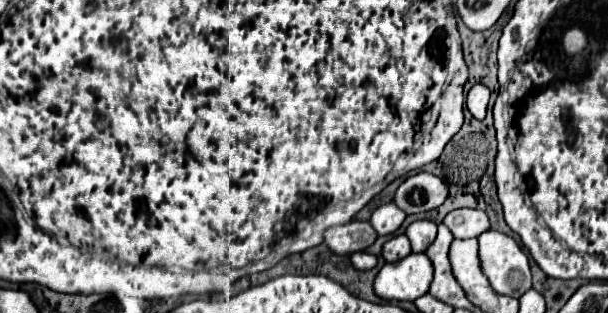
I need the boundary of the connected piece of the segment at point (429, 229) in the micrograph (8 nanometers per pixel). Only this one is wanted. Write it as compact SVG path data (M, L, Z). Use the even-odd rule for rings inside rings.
M413 221L405 229L405 235L409 237L415 253L423 253L423 249L427 249L427 245L431 245L431 241L435 239L435 233L437 225L433 221Z

